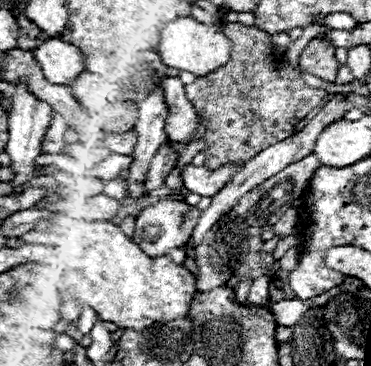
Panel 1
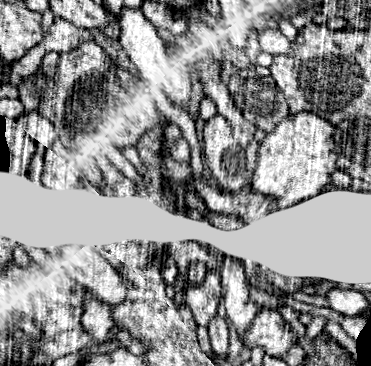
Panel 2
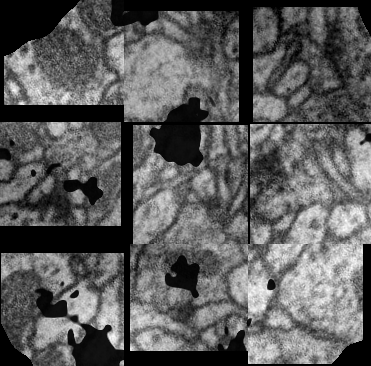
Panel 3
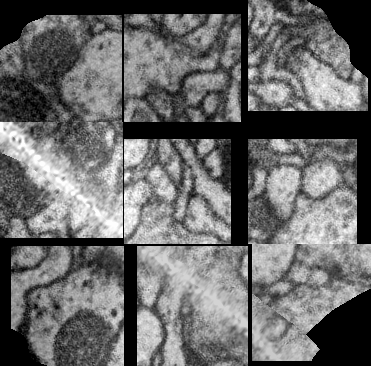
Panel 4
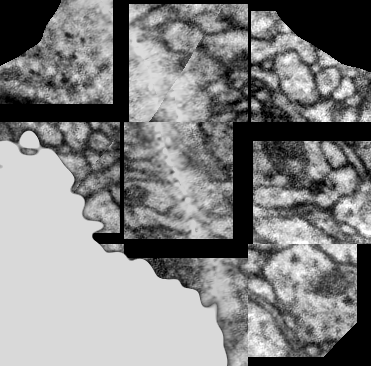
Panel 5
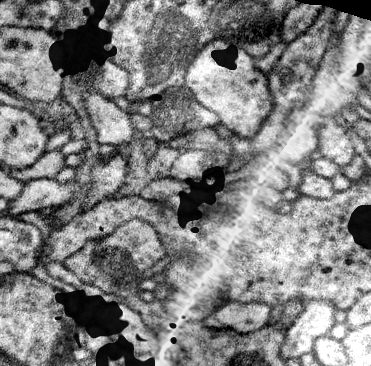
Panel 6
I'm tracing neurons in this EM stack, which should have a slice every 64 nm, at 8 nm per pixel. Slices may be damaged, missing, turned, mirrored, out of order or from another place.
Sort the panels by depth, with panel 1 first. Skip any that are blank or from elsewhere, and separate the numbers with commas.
1, 4, 3, 2, 5, 6

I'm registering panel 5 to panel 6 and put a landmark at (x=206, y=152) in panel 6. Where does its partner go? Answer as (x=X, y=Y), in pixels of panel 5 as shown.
(x=139, y=200)

